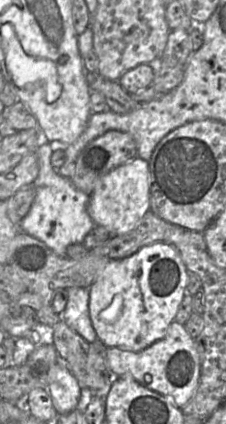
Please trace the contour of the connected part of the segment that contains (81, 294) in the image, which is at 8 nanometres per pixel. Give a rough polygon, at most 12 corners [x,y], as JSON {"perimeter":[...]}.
{"perimeter":[[70,287],[61,319],[88,343],[97,341],[89,289]]}

